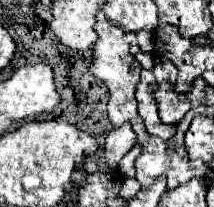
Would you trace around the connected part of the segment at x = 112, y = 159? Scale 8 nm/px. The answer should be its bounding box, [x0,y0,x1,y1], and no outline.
[101,124,137,170]

